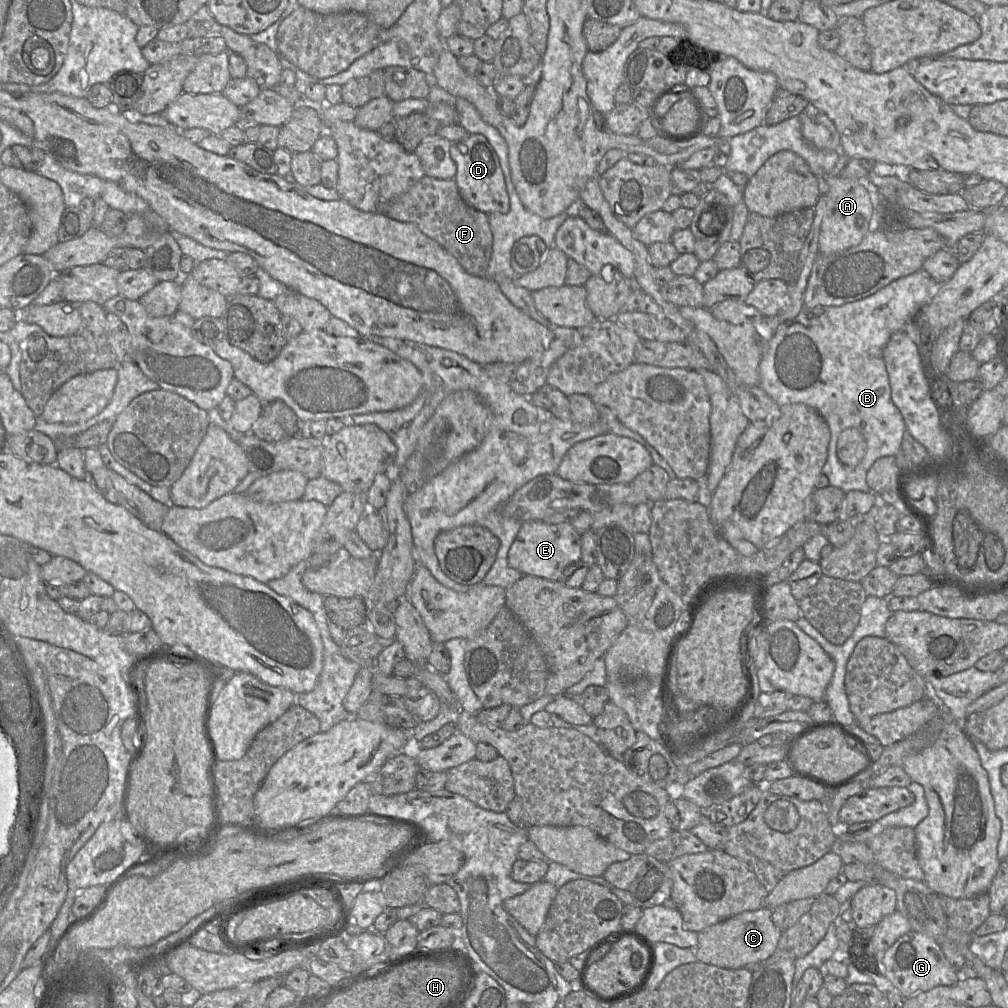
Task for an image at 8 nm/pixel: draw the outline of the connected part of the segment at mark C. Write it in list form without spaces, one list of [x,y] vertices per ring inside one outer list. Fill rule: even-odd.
[[[762,907],[743,911],[727,920],[698,932],[698,944],[694,950],[698,961],[725,969],[751,967],[767,960],[775,952],[782,931],[773,923],[772,909]]]

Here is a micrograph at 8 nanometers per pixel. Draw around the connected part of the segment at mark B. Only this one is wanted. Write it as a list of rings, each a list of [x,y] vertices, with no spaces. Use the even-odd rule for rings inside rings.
[[[921,269],[915,273],[901,277],[891,282],[887,286],[878,290],[876,293],[864,299],[846,303],[841,306],[826,307],[822,314],[814,318],[794,319],[793,321],[782,323],[778,326],[773,338],[764,347],[763,355],[759,365],[760,382],[758,386],[763,389],[780,407],[788,404],[804,404],[816,410],[824,418],[830,430],[830,439],[827,448],[827,459],[822,468],[821,474],[828,478],[829,485],[841,489],[844,493],[852,490],[866,493],[872,492],[866,483],[866,474],[870,467],[877,459],[881,457],[896,456],[898,453],[904,432],[906,431],[906,426],[900,411],[894,405],[891,399],[891,389],[888,373],[883,359],[883,350],[892,334],[898,331],[906,331],[906,328],[910,323],[912,323],[914,318],[919,314],[920,310],[931,302],[939,290],[939,285],[940,284],[933,280],[926,271]],[[847,428],[858,429],[866,440],[866,453],[862,460],[853,467],[842,464],[837,456],[838,437],[840,433]]]

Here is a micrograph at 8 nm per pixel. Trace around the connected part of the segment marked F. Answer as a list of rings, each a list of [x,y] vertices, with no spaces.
[[[424,175],[380,213],[397,221],[414,223],[422,233],[453,255],[467,273],[487,277],[493,245],[487,214],[470,207],[463,200],[454,179],[437,179]]]

